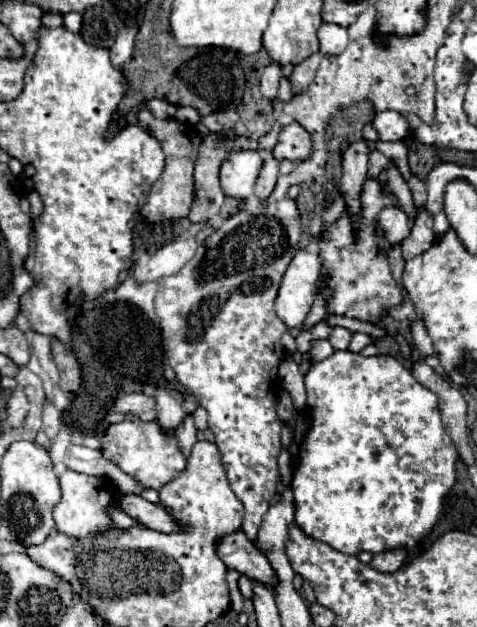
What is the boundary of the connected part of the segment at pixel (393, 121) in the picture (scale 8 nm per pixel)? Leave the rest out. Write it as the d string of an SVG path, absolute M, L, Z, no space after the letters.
M398 111L376 113L372 125L376 127L380 141L402 141L408 133L408 121Z

